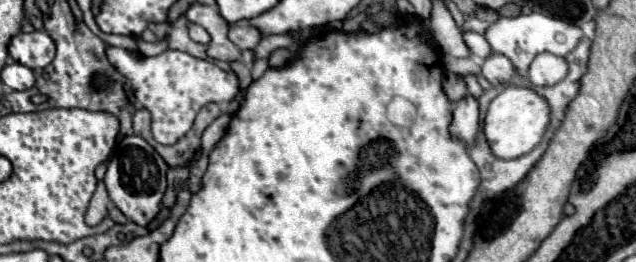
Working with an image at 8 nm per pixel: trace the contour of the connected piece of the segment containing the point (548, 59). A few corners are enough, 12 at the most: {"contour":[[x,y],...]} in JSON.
{"contour":[[539,53],[529,65],[535,87],[559,83],[567,75],[567,61]]}

